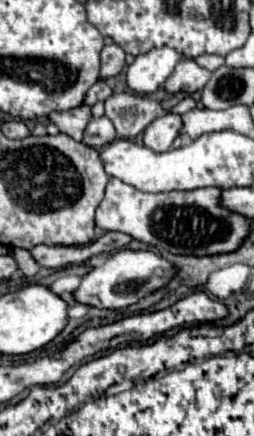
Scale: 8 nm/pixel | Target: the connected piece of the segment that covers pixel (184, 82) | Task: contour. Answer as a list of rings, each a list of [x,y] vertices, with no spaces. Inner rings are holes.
[[[185,58],[183,62],[179,62],[179,66],[175,66],[175,72],[167,80],[167,86],[163,86],[163,88],[171,94],[175,94],[175,92],[193,94],[193,92],[201,90],[209,78],[211,78],[209,70],[201,68],[195,60]]]

